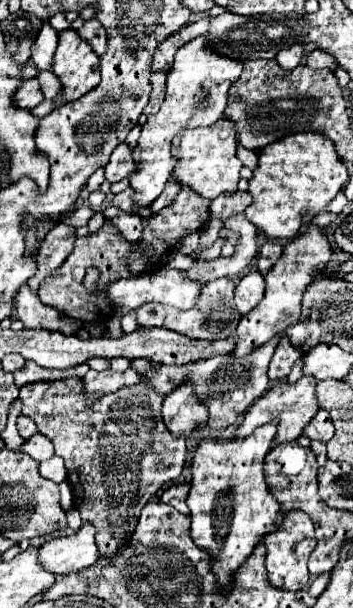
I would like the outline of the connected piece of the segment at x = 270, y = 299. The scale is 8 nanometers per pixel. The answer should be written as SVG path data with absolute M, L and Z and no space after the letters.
M308 224L304 234L286 242L282 256L278 258L278 264L274 264L274 268L270 268L264 274L264 282L266 282L264 300L258 304L258 308L254 308L250 314L246 314L238 324L238 344L230 356L246 356L254 348L258 348L260 344L270 340L274 334L284 332L284 328L298 322L302 294L306 292L308 284L312 284L320 274L326 272L332 252L334 252L334 248L328 242L324 228L320 228L316 224Z

